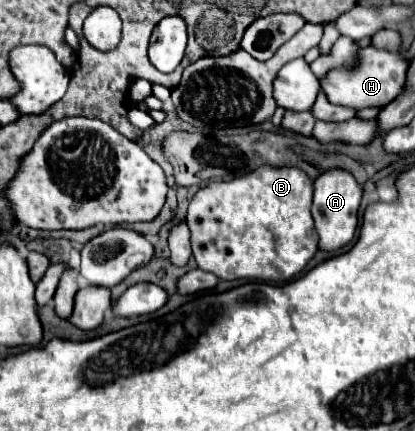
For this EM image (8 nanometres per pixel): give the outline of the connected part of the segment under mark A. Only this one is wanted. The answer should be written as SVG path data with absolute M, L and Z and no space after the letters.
M331 169L313 183L311 213L313 213L313 221L315 221L315 231L319 235L321 251L339 251L355 237L357 209L361 203L361 193L363 193L363 189L355 181L355 177L351 173L345 173L343 169Z

